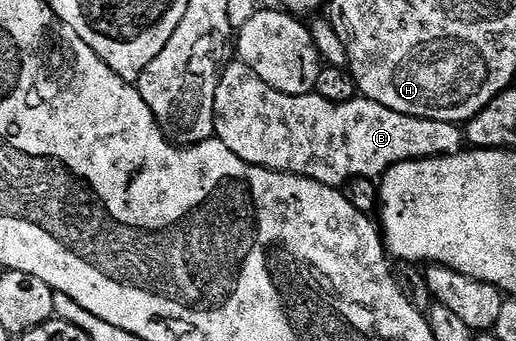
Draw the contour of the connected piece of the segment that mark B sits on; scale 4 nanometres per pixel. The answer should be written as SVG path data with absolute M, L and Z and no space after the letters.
M232 61L222 68L215 94L215 138L233 149L241 161L249 165L280 171L317 181L323 187L342 188L350 179L378 180L393 165L410 159L432 159L442 155L455 155L464 150L465 131L460 124L433 121L425 117L409 117L393 113L377 101L356 97L344 103L325 101L317 94L290 95L265 85L249 65Z

